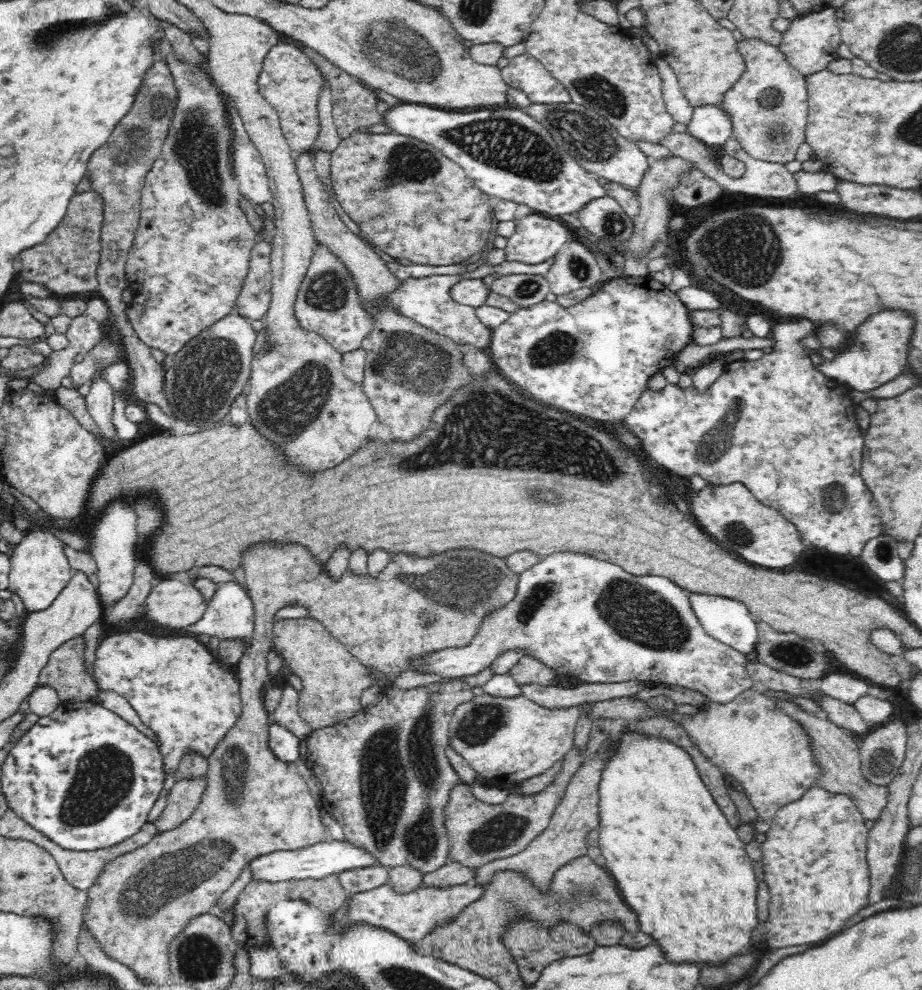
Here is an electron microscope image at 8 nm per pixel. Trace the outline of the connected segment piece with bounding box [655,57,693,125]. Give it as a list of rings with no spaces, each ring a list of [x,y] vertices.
[[[661,57],[655,59],[655,65],[661,76],[661,91],[668,113],[674,119],[674,123],[688,125],[692,118],[693,109],[683,97],[674,71],[667,61]]]

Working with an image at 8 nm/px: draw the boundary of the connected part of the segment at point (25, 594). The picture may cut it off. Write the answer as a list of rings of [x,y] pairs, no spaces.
[[[31,524],[26,536],[12,550],[8,589],[22,599],[28,613],[46,610],[71,579],[74,570],[64,554],[64,543],[54,532]]]

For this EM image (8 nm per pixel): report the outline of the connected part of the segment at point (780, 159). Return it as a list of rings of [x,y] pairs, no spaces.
[[[746,38],[737,42],[744,55],[746,72],[724,94],[724,107],[733,120],[733,137],[754,159],[784,164],[795,159],[797,150],[805,142],[808,93],[805,76],[800,74],[778,46]]]

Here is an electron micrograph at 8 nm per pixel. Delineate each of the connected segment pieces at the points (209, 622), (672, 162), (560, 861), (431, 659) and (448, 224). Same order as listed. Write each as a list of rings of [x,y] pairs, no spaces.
[[[228,580],[228,582],[222,582],[218,585],[218,590],[216,590],[214,597],[210,599],[207,612],[204,617],[200,618],[199,622],[180,629],[166,628],[166,632],[184,634],[184,636],[206,634],[210,637],[216,636],[221,640],[247,640],[246,646],[248,646],[254,634],[255,611],[253,607],[254,604],[249,592],[246,592],[238,582]]]
[[[681,156],[671,158],[658,158],[654,162],[649,164],[648,170],[646,170],[645,180],[642,185],[636,189],[636,196],[638,199],[639,209],[638,212],[633,215],[634,234],[632,238],[628,240],[628,246],[625,254],[632,257],[640,256],[644,252],[648,252],[650,247],[658,239],[666,239],[667,232],[669,230],[668,221],[672,216],[672,206],[674,206],[673,191],[681,186],[683,180],[682,174],[688,174],[692,170],[696,169],[696,163],[683,159]]]
[[[605,744],[602,752],[598,752],[592,759],[585,761],[579,770],[574,774],[566,787],[565,794],[556,805],[550,822],[546,828],[539,832],[518,854],[510,855],[506,858],[499,858],[483,864],[477,868],[477,876],[475,878],[478,883],[486,886],[489,880],[494,876],[494,872],[500,870],[517,870],[523,872],[530,877],[540,889],[547,889],[551,878],[554,877],[556,871],[559,871],[561,866],[569,864],[576,858],[586,856],[588,846],[585,841],[585,836],[588,831],[597,828],[598,824],[598,783],[601,776],[601,768],[607,755],[607,750],[613,744]]]
[[[552,551],[544,555],[541,559],[519,574],[517,585],[515,586],[514,598],[510,602],[500,605],[496,610],[491,610],[482,617],[478,634],[467,647],[446,648],[438,650],[428,657],[419,657],[411,664],[412,670],[423,670],[423,672],[433,672],[448,678],[458,678],[478,674],[482,670],[488,669],[502,654],[506,652],[523,652],[524,656],[532,657],[542,665],[552,668],[563,680],[572,680],[574,683],[602,683],[602,684],[620,684],[620,682],[630,682],[639,680],[645,684],[668,684],[668,686],[682,686],[682,688],[691,688],[698,690],[707,696],[710,701],[727,703],[730,702],[740,691],[756,687],[756,683],[746,674],[746,656],[742,655],[735,648],[726,643],[711,638],[702,629],[698,619],[692,613],[688,592],[674,584],[669,578],[662,575],[634,575],[625,571],[618,563],[608,561],[608,559],[599,559],[590,553],[584,551]]]
[[[358,132],[342,139],[340,144],[331,152],[330,182],[332,182],[332,188],[334,188],[340,206],[358,224],[362,234],[366,234],[370,242],[374,242],[380,250],[385,251],[388,256],[395,258],[397,261],[426,266],[452,266],[452,264],[464,263],[486,246],[488,235],[492,232],[492,216],[490,215],[493,213],[492,205],[494,199],[492,196],[482,193],[476,188],[474,183],[467,178],[464,169],[460,168],[455,162],[450,162],[436,148],[406,136],[395,133],[363,134]]]

